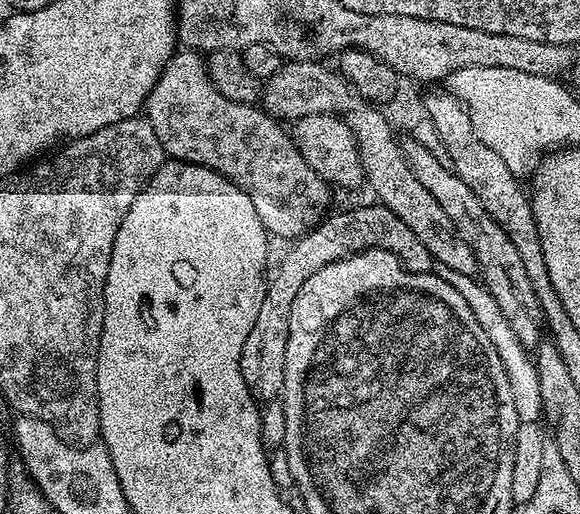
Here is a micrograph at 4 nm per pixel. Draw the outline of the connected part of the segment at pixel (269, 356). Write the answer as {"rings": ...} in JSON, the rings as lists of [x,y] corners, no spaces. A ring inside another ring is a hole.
{"rings":[[[372,204],[357,205],[342,213],[330,212],[308,233],[290,244],[293,246],[282,255],[273,278],[271,273],[265,286],[259,315],[256,316],[251,335],[247,335],[242,347],[241,371],[254,398],[266,403],[281,396],[283,371],[287,367],[287,331],[291,323],[291,303],[295,303],[295,295],[299,295],[303,283],[307,283],[307,279],[311,279],[315,271],[353,253],[362,253],[364,249],[389,249],[403,268],[412,273],[428,273],[434,268],[433,256],[427,251],[427,247],[423,247],[415,231],[411,231],[411,227],[407,227],[407,223],[403,223],[403,219],[399,219],[399,215],[395,215],[395,211],[391,211],[386,205]]]}

